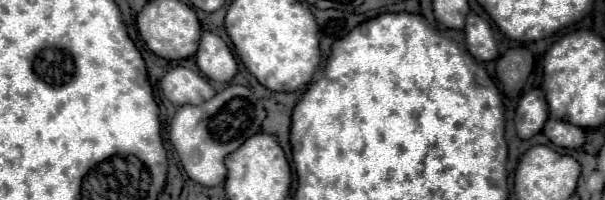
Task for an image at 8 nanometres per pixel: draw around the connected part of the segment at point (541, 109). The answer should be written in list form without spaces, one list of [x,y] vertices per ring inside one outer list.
[[[541,89],[527,91],[519,99],[519,105],[515,111],[517,135],[521,139],[531,139],[543,129],[547,117],[549,117],[549,111],[547,111],[547,101],[545,101],[543,91]]]

